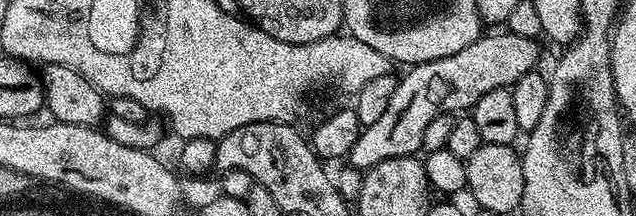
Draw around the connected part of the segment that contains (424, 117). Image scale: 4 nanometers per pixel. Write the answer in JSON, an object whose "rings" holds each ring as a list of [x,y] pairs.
{"rings":[[[490,31],[478,37],[476,43],[468,43],[464,51],[456,51],[456,55],[448,55],[444,59],[432,59],[423,65],[415,65],[401,74],[396,91],[392,91],[392,99],[388,99],[388,107],[384,107],[384,115],[380,115],[377,123],[365,126],[353,145],[348,161],[353,168],[363,171],[376,167],[376,163],[384,163],[384,159],[412,157],[422,149],[424,131],[436,115],[445,113],[461,114],[473,110],[474,105],[488,95],[488,91],[509,89],[517,83],[520,75],[535,72],[538,61],[538,44],[535,39],[523,39],[520,35],[512,35],[505,31]]]}

